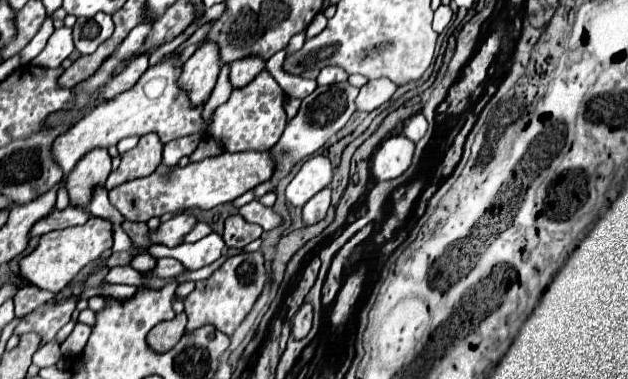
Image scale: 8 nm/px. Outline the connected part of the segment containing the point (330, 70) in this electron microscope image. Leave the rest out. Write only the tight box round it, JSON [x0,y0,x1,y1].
[317,66,349,84]

